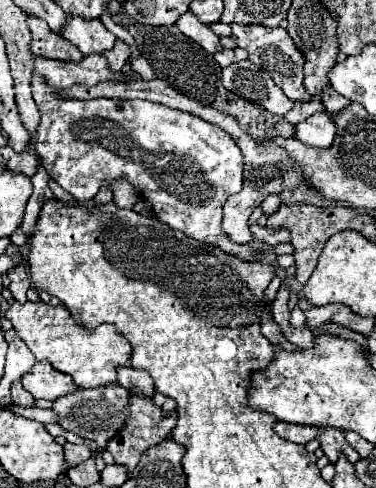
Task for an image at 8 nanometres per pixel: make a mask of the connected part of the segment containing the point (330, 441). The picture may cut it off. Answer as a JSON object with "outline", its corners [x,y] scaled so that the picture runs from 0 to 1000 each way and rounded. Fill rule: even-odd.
{"outline":[[[862,877],[862,881],[851,881],[846,902],[856,906],[856,922],[872,934],[878,951],[894,951],[894,943],[904,934],[920,934],[920,943],[931,943],[931,947],[952,947],[957,943],[957,930],[920,906],[915,885],[904,885],[904,881]]]}

